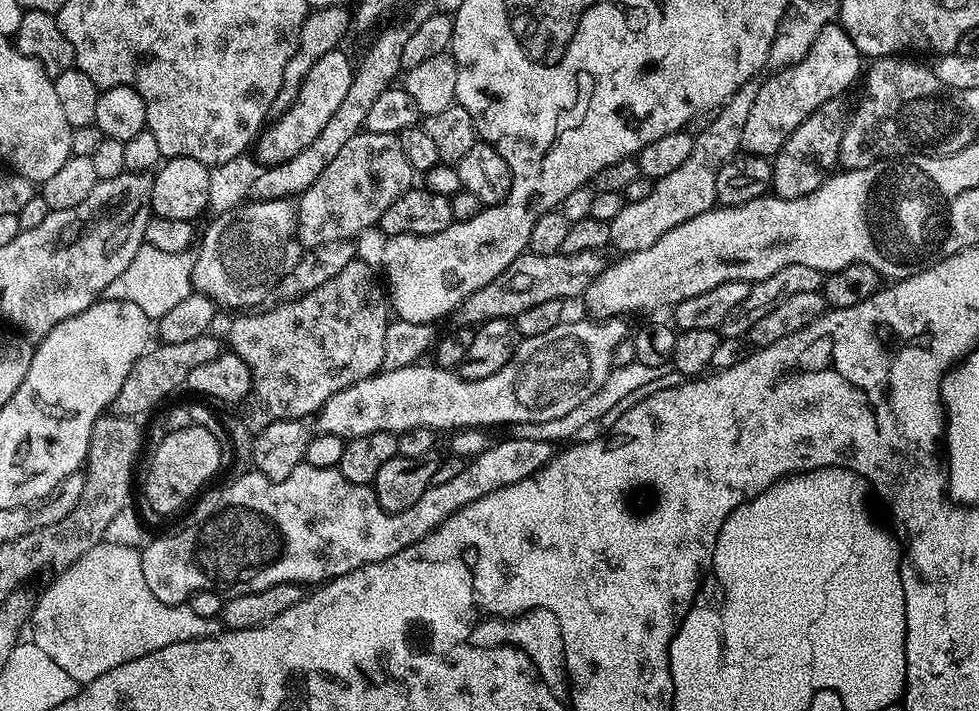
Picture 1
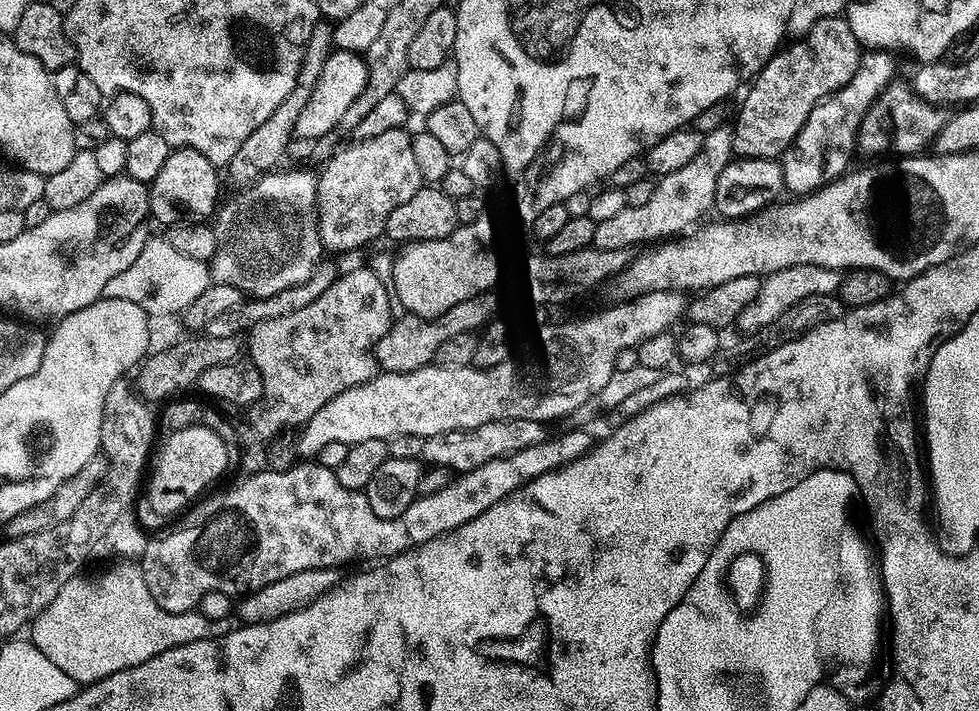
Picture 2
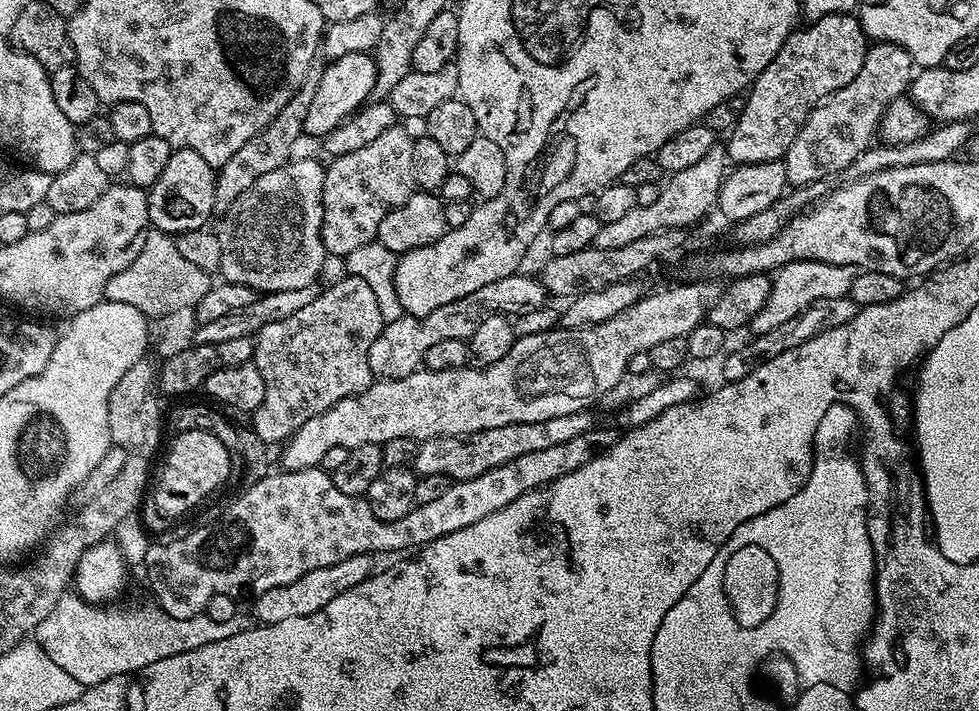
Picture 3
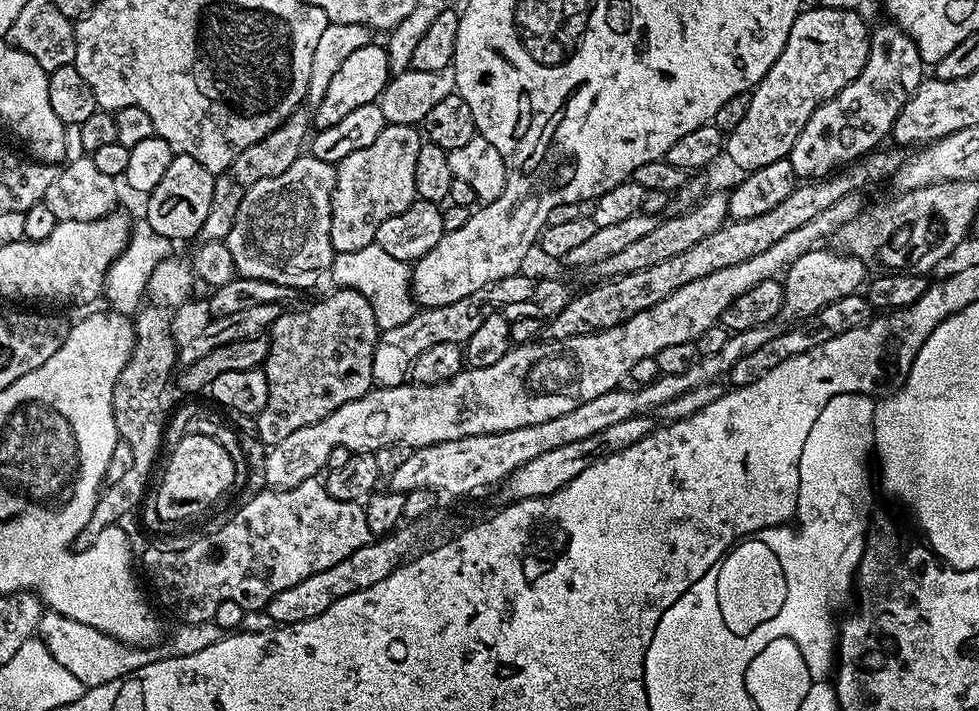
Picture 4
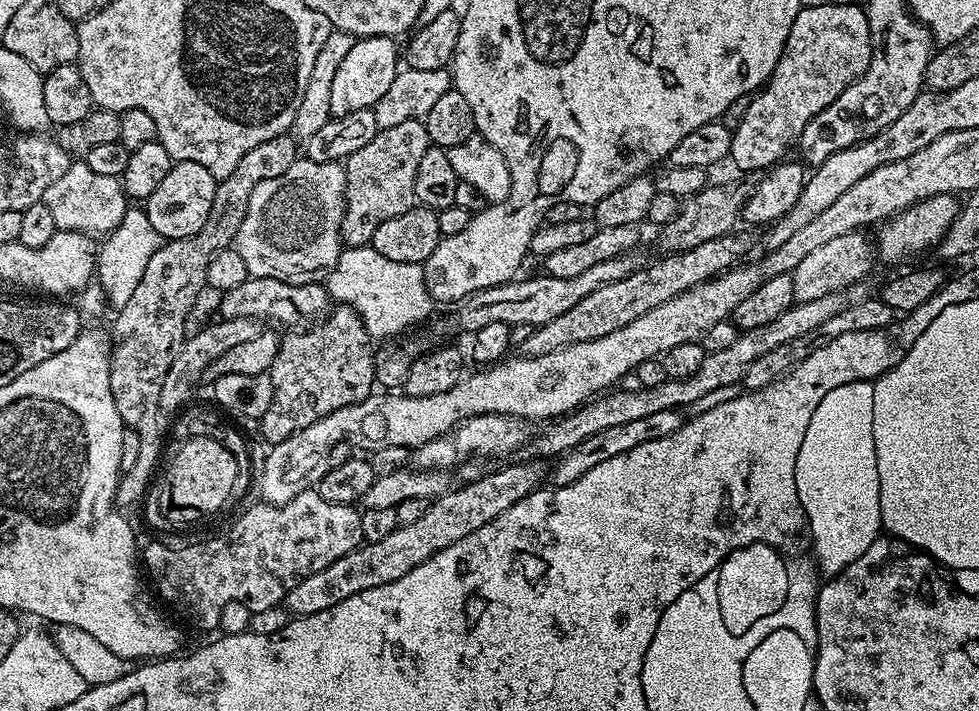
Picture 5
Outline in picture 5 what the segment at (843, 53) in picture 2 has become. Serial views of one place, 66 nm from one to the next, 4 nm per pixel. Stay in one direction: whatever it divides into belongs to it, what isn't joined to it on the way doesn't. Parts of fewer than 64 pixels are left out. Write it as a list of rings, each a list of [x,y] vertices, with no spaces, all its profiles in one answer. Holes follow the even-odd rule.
[[[821,2],[818,6],[801,7],[798,18],[794,18],[794,26],[790,26],[788,41],[774,66],[771,78],[747,101],[748,109],[745,110],[740,125],[735,125],[732,134],[731,163],[736,163],[744,174],[760,174],[772,165],[781,163],[791,148],[793,151],[802,130],[806,130],[806,122],[822,114],[822,110],[826,110],[826,106],[830,106],[830,102],[834,102],[838,94],[842,94],[854,81],[862,78],[871,61],[872,35],[867,11],[861,5],[859,8],[856,4]]]

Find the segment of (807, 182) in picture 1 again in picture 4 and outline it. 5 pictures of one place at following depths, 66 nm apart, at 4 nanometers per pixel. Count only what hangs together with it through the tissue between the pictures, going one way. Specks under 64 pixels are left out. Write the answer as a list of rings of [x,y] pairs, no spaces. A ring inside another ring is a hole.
[[[883,23],[871,29],[868,57],[862,74],[858,74],[858,78],[854,78],[854,82],[850,82],[850,86],[842,89],[837,96],[830,98],[822,106],[818,106],[814,114],[810,114],[810,122],[802,126],[802,134],[798,134],[798,142],[794,142],[790,154],[786,157],[790,166],[794,166],[797,181],[823,180],[824,177],[831,176],[843,166],[867,156],[873,149],[879,149],[889,139],[892,123],[898,118],[902,106],[914,94],[914,90],[918,90],[920,81],[925,79],[926,65],[918,54],[918,46],[897,24]]]

